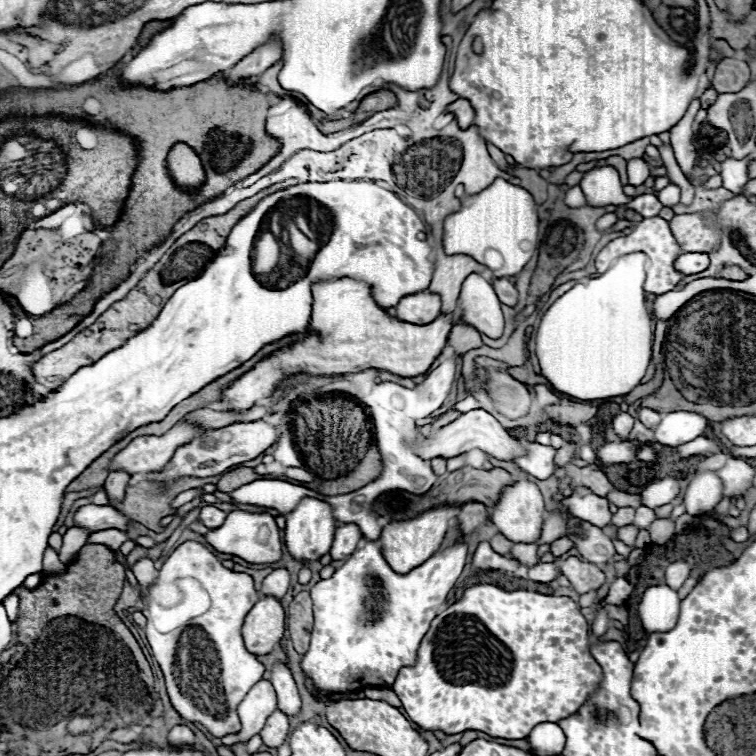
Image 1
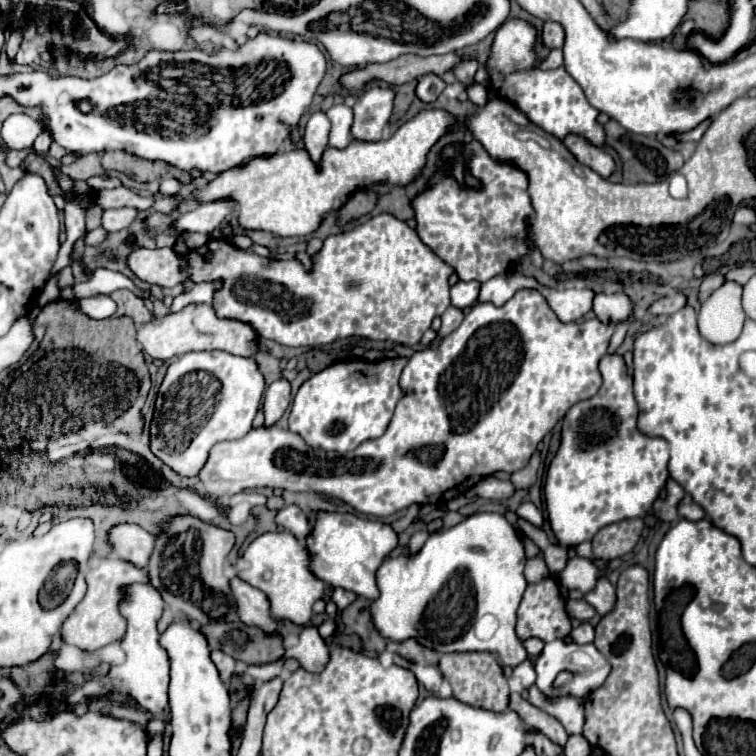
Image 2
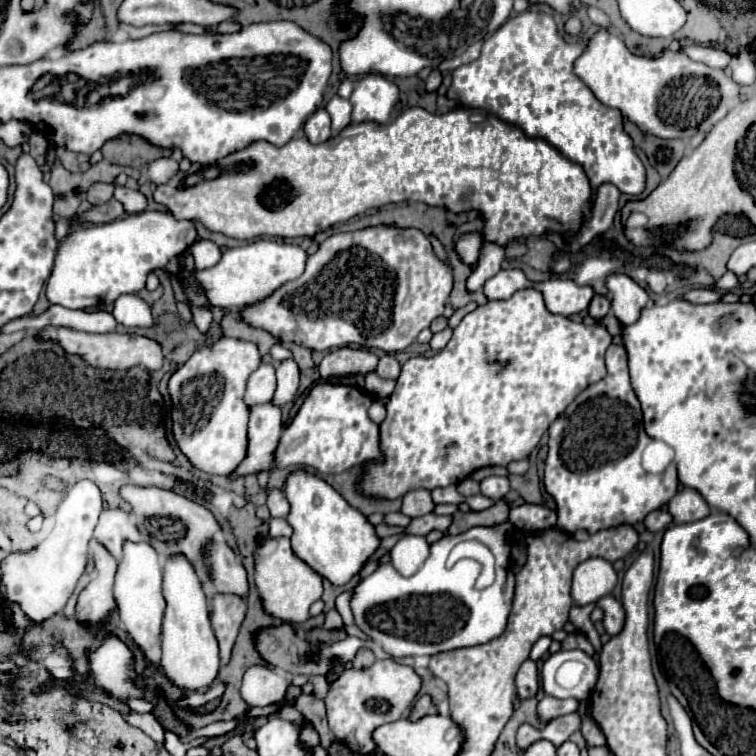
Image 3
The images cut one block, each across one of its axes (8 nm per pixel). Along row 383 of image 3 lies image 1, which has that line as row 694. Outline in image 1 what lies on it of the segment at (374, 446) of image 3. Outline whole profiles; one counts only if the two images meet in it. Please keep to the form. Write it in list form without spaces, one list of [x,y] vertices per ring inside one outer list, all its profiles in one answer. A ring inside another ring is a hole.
[[[462,540],[454,546],[436,552],[424,564],[414,568],[410,574],[396,574],[384,560],[378,542],[366,542],[358,548],[330,578],[320,580],[310,590],[313,601],[314,627],[310,650],[302,658],[302,670],[312,678],[314,688],[320,696],[356,692],[364,686],[390,688],[398,676],[398,670],[416,662],[420,640],[430,628],[430,622],[438,614],[438,608],[446,602],[448,592],[456,584],[466,562],[466,544]]]

